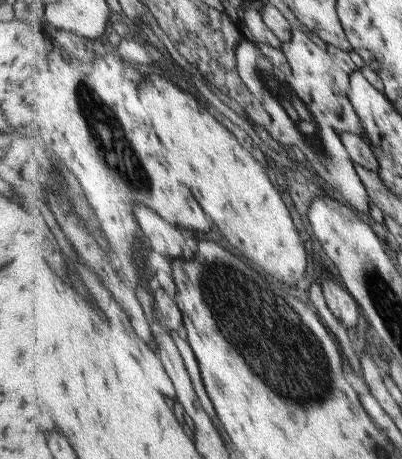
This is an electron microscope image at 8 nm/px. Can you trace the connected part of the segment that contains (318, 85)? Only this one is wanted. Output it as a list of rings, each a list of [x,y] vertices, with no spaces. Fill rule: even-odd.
[[[296,27],[292,28],[292,40],[290,44],[284,44],[284,52],[294,68],[296,78],[302,78],[304,86],[310,88],[310,92],[314,94],[312,104],[318,106],[318,110],[324,114],[326,122],[330,124],[336,133],[352,132],[360,137],[365,137],[366,130],[364,124],[360,122],[350,98],[348,98],[348,90],[350,90],[350,75],[348,75],[341,66],[338,66],[335,58],[329,54],[328,50],[322,50],[314,44],[314,40],[310,40],[310,36],[306,36],[305,32]]]

